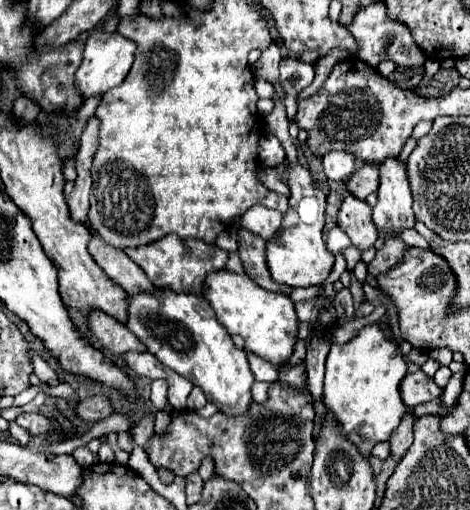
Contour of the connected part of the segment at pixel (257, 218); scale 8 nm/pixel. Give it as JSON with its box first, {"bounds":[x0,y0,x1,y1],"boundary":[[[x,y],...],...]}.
{"bounds":[241,206,283,240],"boundary":[[[255,206],[241,216],[241,228],[247,228],[265,240],[271,240],[279,230],[281,220],[283,220],[281,212],[273,212],[271,208],[265,206]]]}

